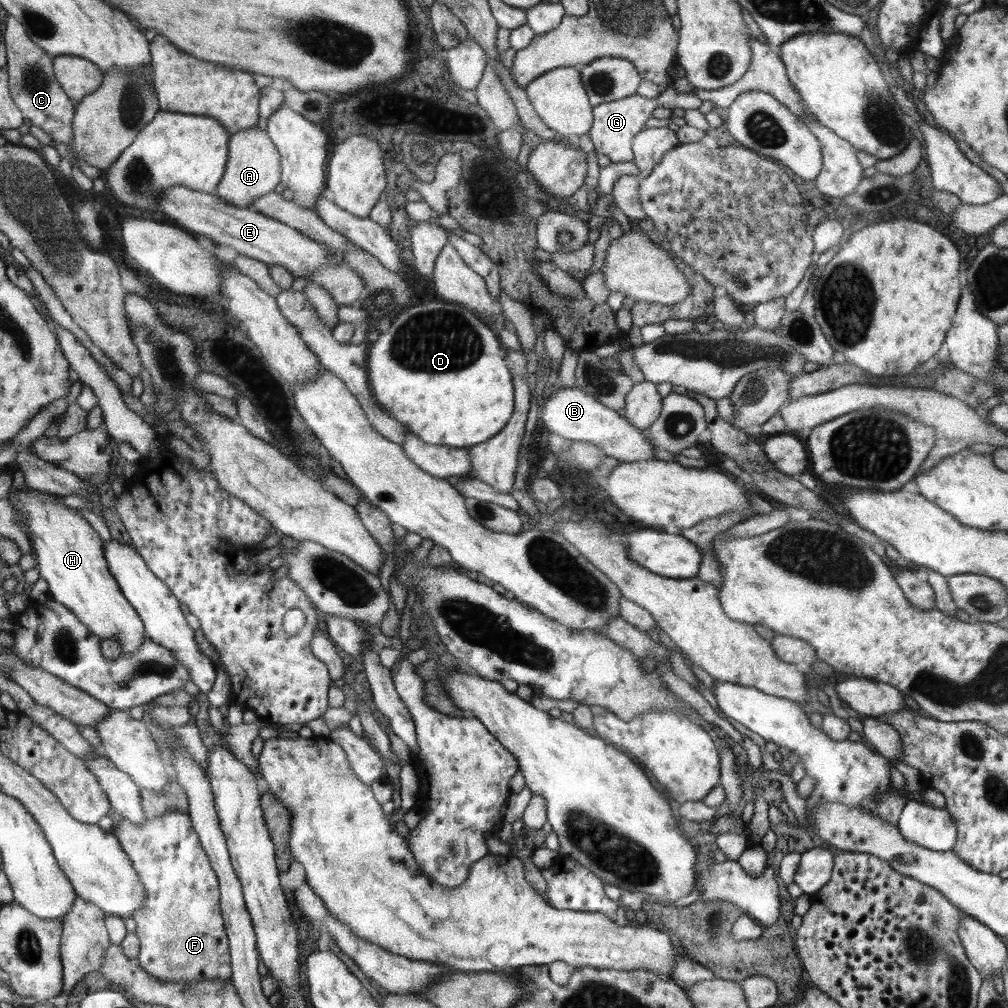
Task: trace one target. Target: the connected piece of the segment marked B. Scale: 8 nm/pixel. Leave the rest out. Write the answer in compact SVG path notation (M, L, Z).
M574 386L560 388L550 398L544 399L539 407L539 413L550 433L568 440L592 442L598 448L602 448L602 452L606 452L606 456L610 458L616 458L622 462L656 460L655 446L650 443L650 439L643 434L642 430L630 425L624 416L620 416L615 410L598 402L594 396Z

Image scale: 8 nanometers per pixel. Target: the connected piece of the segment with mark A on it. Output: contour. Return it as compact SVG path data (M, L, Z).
M257 126L231 135L228 141L226 169L216 187L218 198L238 208L249 208L253 200L274 191L281 183L279 155L268 133Z

